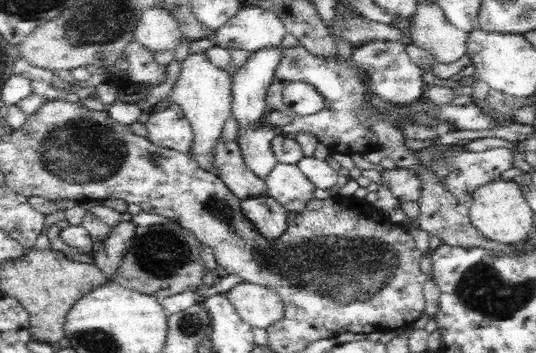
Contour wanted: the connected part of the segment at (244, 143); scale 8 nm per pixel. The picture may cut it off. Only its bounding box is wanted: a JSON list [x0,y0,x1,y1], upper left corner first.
[237,123,279,180]

